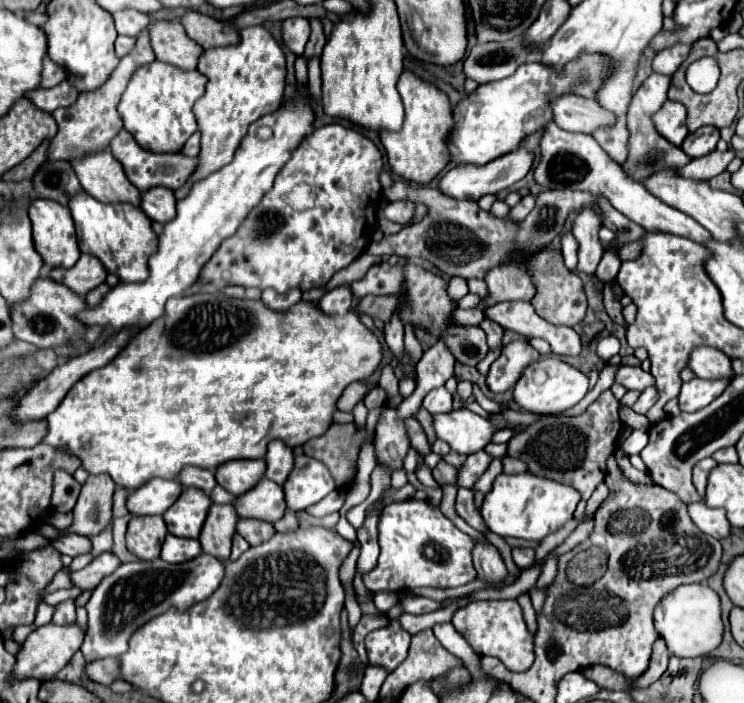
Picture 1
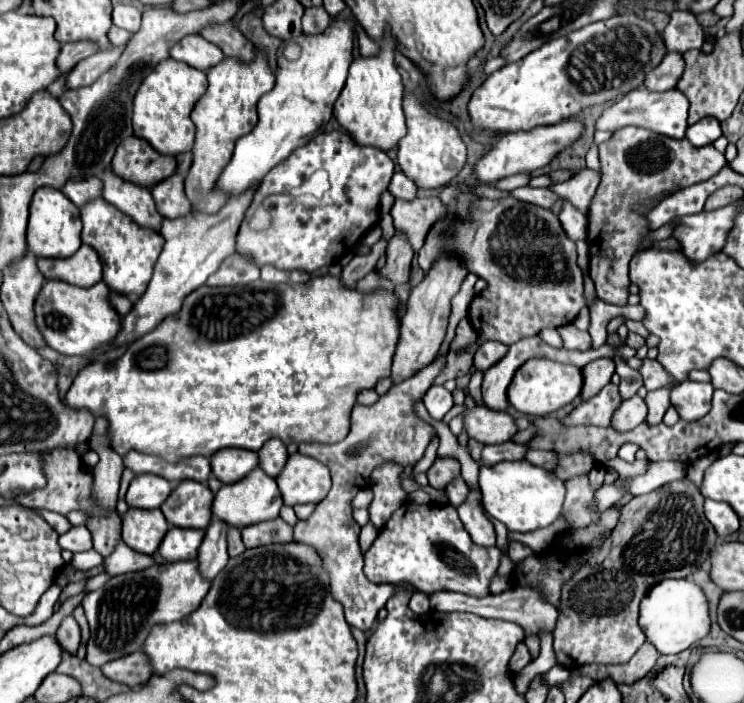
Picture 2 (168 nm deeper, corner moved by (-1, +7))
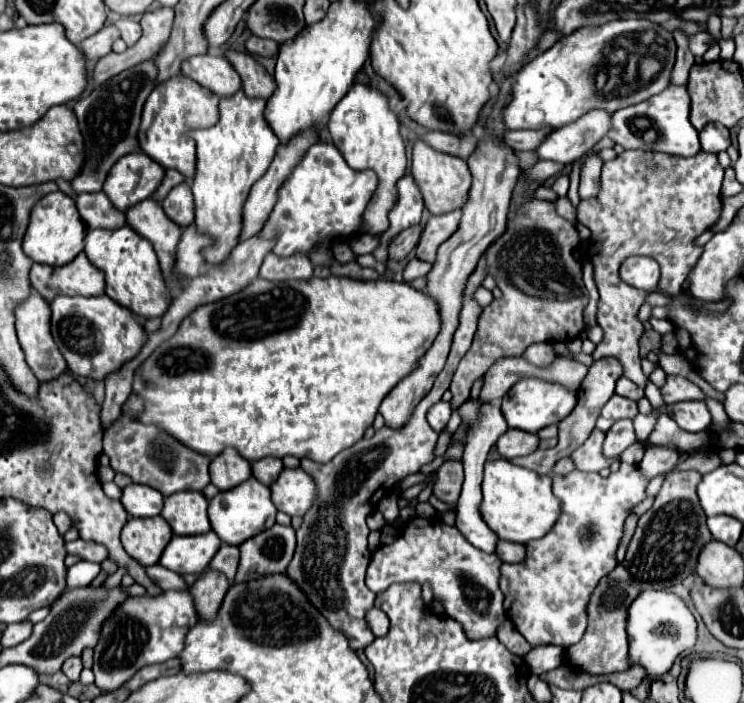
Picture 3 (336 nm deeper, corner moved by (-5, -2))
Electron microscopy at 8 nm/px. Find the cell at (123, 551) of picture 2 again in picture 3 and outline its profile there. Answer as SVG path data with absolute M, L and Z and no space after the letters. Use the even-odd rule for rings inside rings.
M152 565L152 567L146 567L146 573L148 577L164 591L186 591L188 585L186 581L178 575L178 573L172 573L168 569L164 569L162 565Z

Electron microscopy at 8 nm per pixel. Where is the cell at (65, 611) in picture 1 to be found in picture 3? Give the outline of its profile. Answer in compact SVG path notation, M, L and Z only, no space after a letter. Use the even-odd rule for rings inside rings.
M70 657L64 667L62 667L64 675L70 679L70 681L78 681L80 679L80 671L82 671L82 661L80 657Z

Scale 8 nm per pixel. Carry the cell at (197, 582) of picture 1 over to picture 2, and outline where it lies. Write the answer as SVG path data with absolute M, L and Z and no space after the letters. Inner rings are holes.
M196 560L160 562L142 572L112 576L102 588L84 596L82 606L90 624L90 640L86 660L102 666L130 652L140 650L144 636L160 622L176 622L192 614L208 594L210 582L200 574Z

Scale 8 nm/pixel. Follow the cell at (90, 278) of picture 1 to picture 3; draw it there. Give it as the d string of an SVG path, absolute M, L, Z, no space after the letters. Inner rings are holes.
M84 253L62 267L34 263L30 281L48 303L56 295L104 295L104 273L100 273Z

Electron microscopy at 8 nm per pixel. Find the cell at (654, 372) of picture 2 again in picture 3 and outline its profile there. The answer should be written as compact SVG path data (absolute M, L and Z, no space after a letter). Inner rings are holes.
M668 375L666 385L660 389L664 395L664 401L670 403L678 403L678 401L704 401L706 395L700 391L698 385L690 383L684 377L676 377L676 375Z

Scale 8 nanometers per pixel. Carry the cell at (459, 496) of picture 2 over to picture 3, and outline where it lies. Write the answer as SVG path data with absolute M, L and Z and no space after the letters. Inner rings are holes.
M448 461L442 467L436 469L436 479L432 493L446 503L456 503L460 497L460 487L462 487L462 463Z

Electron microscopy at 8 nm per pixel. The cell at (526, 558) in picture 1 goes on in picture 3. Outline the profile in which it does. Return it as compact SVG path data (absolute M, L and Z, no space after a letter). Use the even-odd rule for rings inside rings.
M498 541L496 543L496 555L504 563L520 563L526 557L526 549L524 549L524 545L516 545L512 541Z

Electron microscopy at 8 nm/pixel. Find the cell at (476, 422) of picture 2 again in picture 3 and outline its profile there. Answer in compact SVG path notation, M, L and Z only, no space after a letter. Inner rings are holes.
M508 429L498 441L496 441L496 447L498 447L498 453L504 457L504 459L514 459L514 457L524 457L524 455L530 455L532 451L538 449L538 435L532 435L532 433L526 433L526 431L520 431L520 429Z

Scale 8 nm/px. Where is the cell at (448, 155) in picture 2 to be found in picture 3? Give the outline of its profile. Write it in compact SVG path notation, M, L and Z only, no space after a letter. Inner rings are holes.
M420 139L414 143L414 151L412 151L412 177L416 179L416 183L422 191L426 209L432 215L444 215L444 213L450 213L454 209L460 209L468 199L470 171L468 171L466 161L458 159L454 155L440 153Z

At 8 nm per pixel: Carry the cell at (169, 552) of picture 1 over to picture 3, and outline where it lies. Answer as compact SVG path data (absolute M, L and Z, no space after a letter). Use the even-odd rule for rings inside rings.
M212 531L192 537L172 537L158 563L180 575L202 573L220 549L220 543L222 541Z

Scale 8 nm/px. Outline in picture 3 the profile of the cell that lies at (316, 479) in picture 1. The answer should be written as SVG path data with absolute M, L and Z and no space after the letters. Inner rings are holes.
M300 467L282 469L278 479L272 483L270 491L276 509L284 511L290 517L294 515L302 517L316 499L316 483Z

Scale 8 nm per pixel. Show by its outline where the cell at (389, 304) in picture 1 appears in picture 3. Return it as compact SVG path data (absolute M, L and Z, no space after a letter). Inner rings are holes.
M412 225L412 227L404 229L402 233L398 233L396 237L392 237L392 241L390 241L390 245L388 245L390 257L396 259L396 261L404 259L404 257L418 245L420 233L422 233L420 225Z

